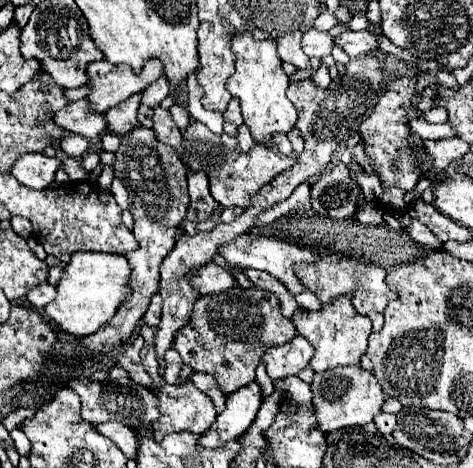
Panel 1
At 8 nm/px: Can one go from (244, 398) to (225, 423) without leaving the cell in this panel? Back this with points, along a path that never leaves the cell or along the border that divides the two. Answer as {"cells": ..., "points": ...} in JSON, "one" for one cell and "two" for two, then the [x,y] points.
{"cells":"one","points":[[236,411]]}

